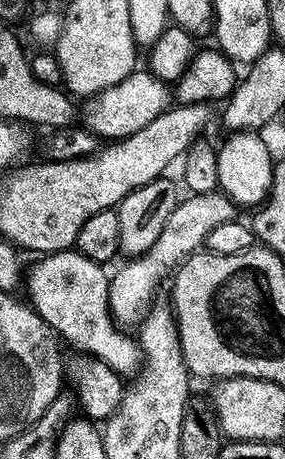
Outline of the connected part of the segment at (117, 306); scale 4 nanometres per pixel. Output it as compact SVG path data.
M193 192L178 201L177 207L167 216L167 224L163 232L159 232L159 240L137 257L122 261L123 264L109 278L109 308L113 320L121 328L136 327L141 319L149 313L154 303L153 292L161 282L165 270L170 270L178 264L198 253L205 246L205 238L219 224L227 224L238 217L239 207L228 196L220 192Z

